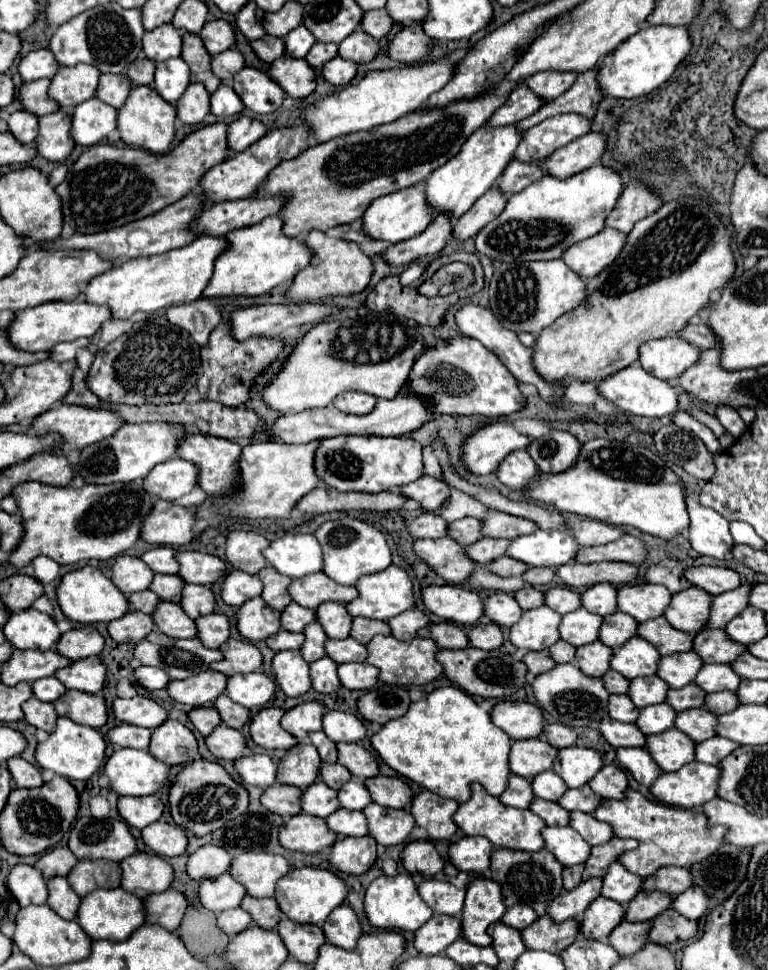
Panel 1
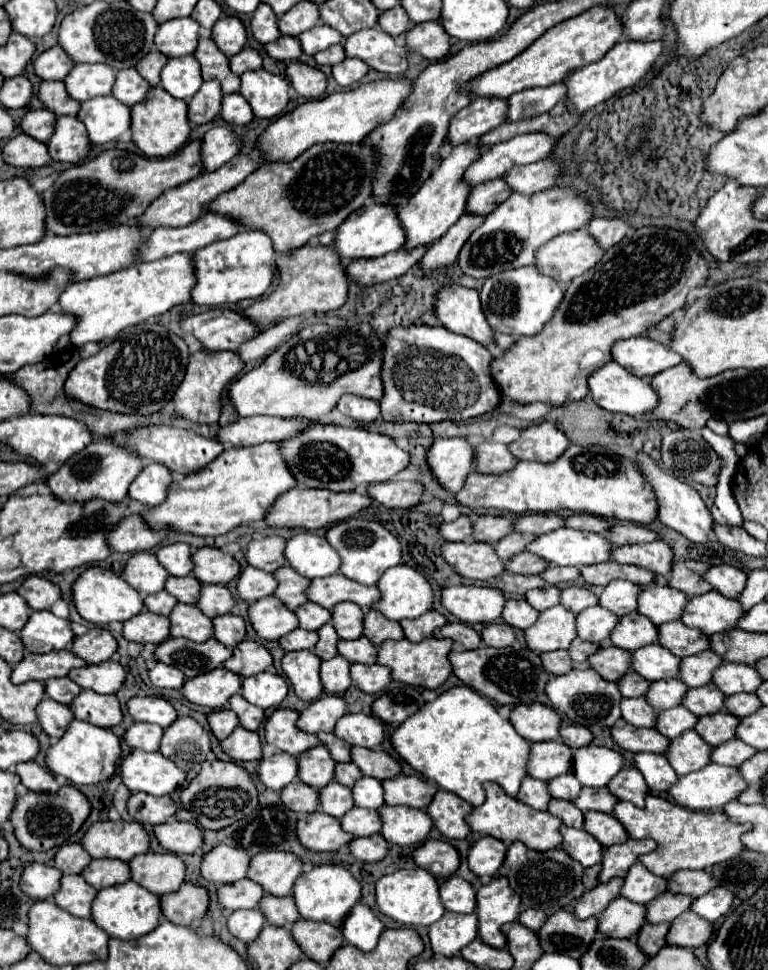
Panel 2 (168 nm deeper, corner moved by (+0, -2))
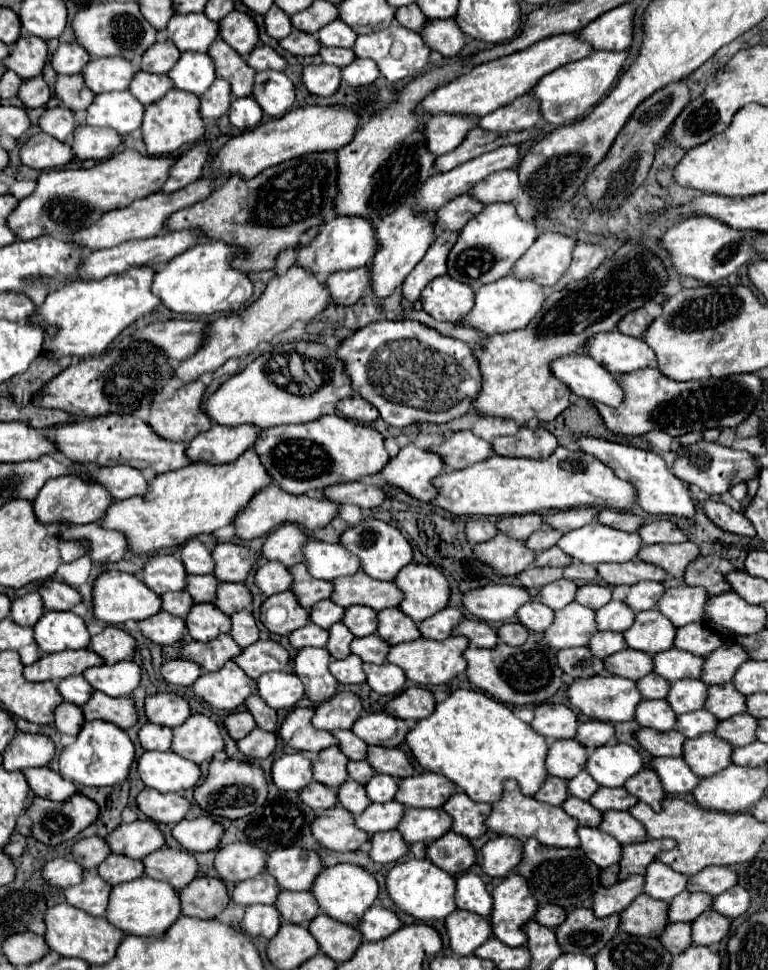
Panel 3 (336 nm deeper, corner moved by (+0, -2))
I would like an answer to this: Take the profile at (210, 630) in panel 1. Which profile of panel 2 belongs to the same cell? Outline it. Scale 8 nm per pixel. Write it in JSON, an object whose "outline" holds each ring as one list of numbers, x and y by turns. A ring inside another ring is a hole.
{"outline":[[234,614,216,616,212,618,212,624,214,624,212,638,216,638,220,644,228,648,234,648,246,636,246,624,240,616,234,616]]}

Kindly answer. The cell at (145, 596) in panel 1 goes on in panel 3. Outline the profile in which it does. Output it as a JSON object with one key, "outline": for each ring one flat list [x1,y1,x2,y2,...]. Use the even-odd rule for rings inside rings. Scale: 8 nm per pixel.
{"outline":[[182,590,182,592,168,592,168,594,162,594,162,608,174,616,180,616,180,618,186,618,186,614,190,612,194,600,192,596]]}

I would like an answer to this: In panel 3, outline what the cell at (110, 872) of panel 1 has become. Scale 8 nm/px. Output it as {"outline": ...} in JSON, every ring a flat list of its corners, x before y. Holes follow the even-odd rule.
{"outline":[[110,854,98,866,98,874,106,882,110,882,110,886,116,886,116,884,140,878,144,874,144,866,142,866,142,860,132,860,128,856,120,856,120,854]]}

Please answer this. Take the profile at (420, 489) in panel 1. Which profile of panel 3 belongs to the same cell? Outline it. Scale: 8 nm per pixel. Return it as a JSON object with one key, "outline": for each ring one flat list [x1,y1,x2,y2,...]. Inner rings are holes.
{"outline":[[346,482,340,486,328,486,320,492,320,496,336,504,356,504,360,508,376,508,386,498,378,486,364,482]]}

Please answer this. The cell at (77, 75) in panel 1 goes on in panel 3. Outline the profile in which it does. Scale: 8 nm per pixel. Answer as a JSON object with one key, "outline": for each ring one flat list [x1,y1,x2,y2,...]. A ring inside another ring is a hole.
{"outline":[[94,58,84,66,82,76,86,86,94,92,112,92,112,90,128,90,134,74,138,70,126,58]]}

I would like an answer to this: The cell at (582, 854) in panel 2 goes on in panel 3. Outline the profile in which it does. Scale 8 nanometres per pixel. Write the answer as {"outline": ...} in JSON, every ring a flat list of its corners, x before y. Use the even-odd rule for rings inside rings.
{"outline":[[586,826,578,828,578,836,582,840,580,848,588,854,588,858,592,858,592,862,596,862,596,866,608,868,620,862,622,844,614,836,598,828,586,828]]}

